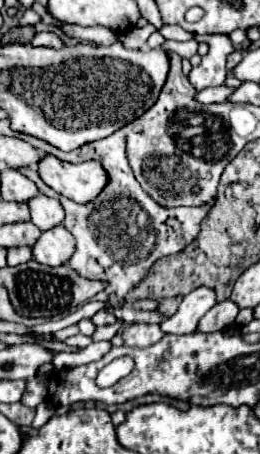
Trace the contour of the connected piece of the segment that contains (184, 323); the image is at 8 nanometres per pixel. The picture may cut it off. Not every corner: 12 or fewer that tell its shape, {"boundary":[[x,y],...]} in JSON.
{"boundary":[[199,287],[161,323],[165,333],[193,333],[215,305],[215,291]]}

